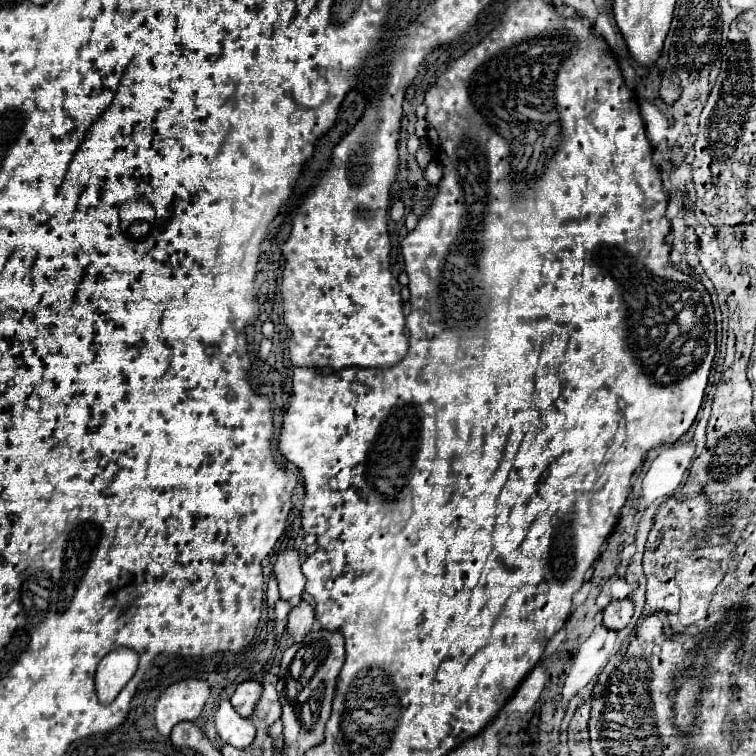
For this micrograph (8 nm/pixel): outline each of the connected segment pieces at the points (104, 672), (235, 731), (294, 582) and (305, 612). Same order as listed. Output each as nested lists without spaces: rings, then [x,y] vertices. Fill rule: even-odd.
[[[129,648],[109,652],[97,666],[95,688],[101,704],[108,705],[137,670],[137,654]]]
[[[227,698],[221,700],[221,704],[215,708],[213,720],[215,720],[215,728],[217,728],[217,734],[223,744],[231,744],[235,748],[245,748],[255,738],[253,724],[249,720],[241,718],[233,710],[233,706]]]
[[[283,550],[277,556],[273,572],[275,572],[275,580],[279,584],[281,600],[287,600],[287,602],[299,600],[299,596],[305,588],[305,576],[301,574],[301,552]]]
[[[301,600],[289,614],[289,620],[287,620],[287,632],[295,638],[301,638],[305,634],[311,632],[311,626],[315,622],[315,612],[311,608],[309,602]]]

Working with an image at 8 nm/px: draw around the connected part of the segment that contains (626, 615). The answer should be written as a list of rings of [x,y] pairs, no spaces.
[[[629,598],[613,600],[603,610],[603,626],[609,630],[621,630],[629,624],[631,616],[633,616],[633,602]]]

